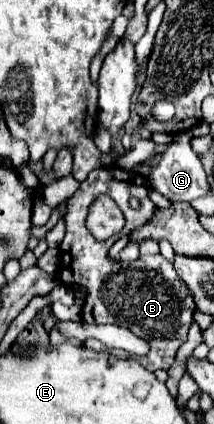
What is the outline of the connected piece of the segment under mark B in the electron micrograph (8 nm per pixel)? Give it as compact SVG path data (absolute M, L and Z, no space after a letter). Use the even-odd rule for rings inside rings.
M118 165L100 167L100 169L92 171L92 173L88 175L88 179L86 179L84 183L80 183L78 191L66 201L66 215L64 215L64 221L66 221L66 239L64 239L62 245L60 245L60 259L62 259L62 261L60 261L60 267L62 267L62 269L58 269L58 273L64 271L64 273L70 273L70 275L72 275L70 281L62 281L64 285L68 285L68 287L72 287L72 285L84 285L84 287L88 289L86 303L84 303L84 307L82 307L82 321L88 323L88 325L90 325L90 323L92 323L92 325L114 323L114 325L120 325L120 327L130 329L134 335L140 335L144 341L148 341L150 351L148 351L148 355L138 357L138 361L140 361L140 365L144 365L148 371L156 371L156 369L168 369L168 367L172 365L176 351L180 349L180 345L182 345L182 343L186 341L186 337L188 337L188 327L190 327L192 315L194 315L194 311L196 311L196 303L194 303L194 299L192 299L192 293L190 293L190 299L186 299L186 295L188 295L186 283L178 279L176 269L174 269L172 263L166 261L164 257L158 257L158 255L156 255L156 257L140 257L138 261L134 261L134 263L130 263L130 265L126 265L126 263L112 263L112 261L108 259L108 249L116 243L116 239L120 239L122 235L128 235L132 229L144 225L146 221L152 219L152 215L154 215L154 211L156 211L156 205L154 205L152 199L148 197L148 189L150 189L150 185L146 185L146 177L144 177L144 175L140 175L140 173L136 173L136 171L130 173L130 171L126 171L126 169L120 169ZM100 193L112 193L112 199L118 203L118 207L122 209L122 213L124 213L124 217L126 217L126 221L128 221L126 227L124 227L124 231L122 231L120 235L114 235L114 237L110 237L108 241L102 241L102 243L96 241L96 239L90 235L90 231L86 229L86 225L84 225L88 207L90 207L90 203L92 203ZM132 195L142 201L142 209L140 209L140 211L130 209L128 199L130 199Z

